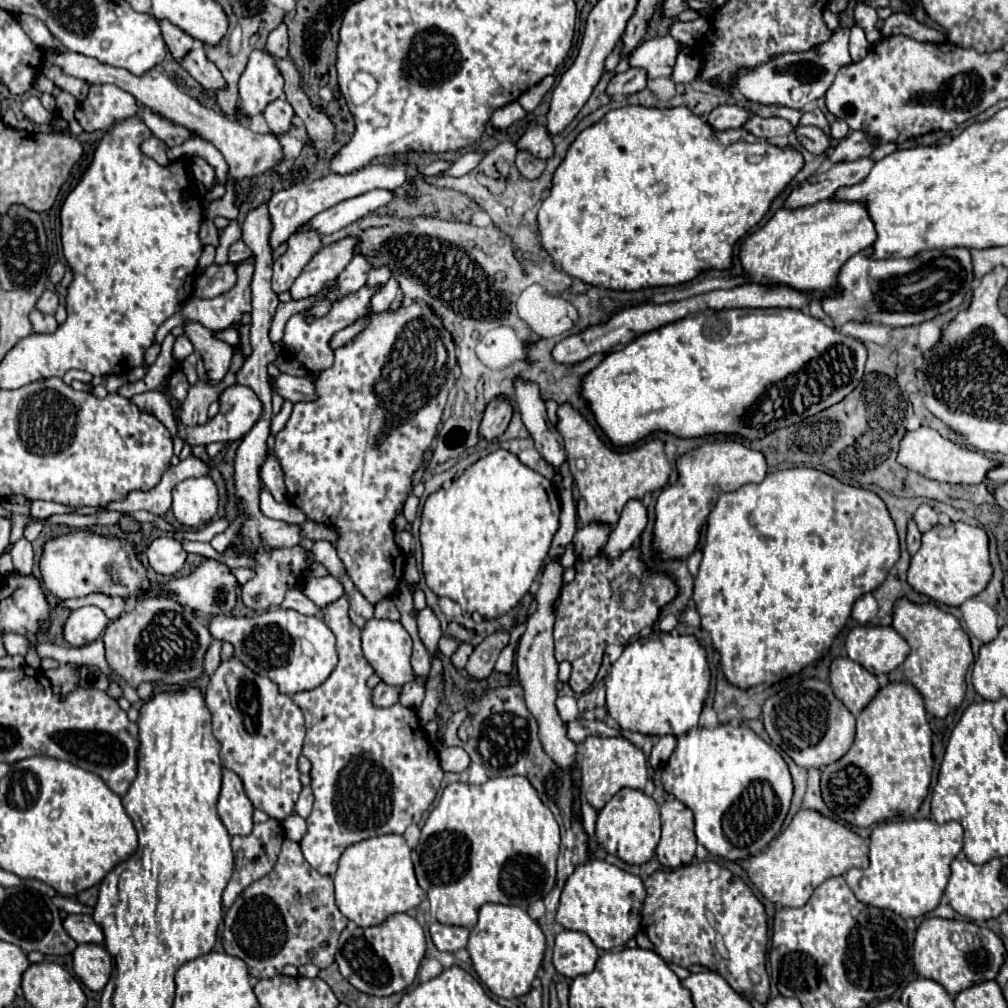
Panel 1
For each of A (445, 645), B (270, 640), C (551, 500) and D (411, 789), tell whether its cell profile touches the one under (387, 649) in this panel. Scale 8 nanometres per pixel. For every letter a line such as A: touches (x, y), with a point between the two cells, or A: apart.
A: apart
B: apart
C: apart
D: touches (363, 653)

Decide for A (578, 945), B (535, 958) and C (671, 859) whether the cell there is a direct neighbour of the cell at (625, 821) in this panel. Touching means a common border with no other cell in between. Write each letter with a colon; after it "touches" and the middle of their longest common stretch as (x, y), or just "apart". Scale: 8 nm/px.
A: apart
B: apart
C: touches (660, 832)

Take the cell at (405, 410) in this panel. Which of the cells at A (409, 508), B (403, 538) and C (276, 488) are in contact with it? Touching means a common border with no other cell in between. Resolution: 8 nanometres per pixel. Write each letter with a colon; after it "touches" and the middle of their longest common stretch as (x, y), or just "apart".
A: touches (404, 502)
B: touches (397, 544)
C: touches (283, 474)

